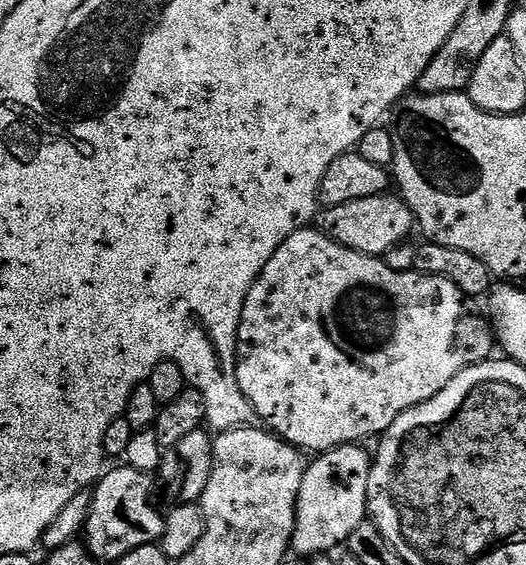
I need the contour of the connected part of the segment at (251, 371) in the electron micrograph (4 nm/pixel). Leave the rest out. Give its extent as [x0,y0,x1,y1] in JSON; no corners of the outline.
[237,229,497,453]

